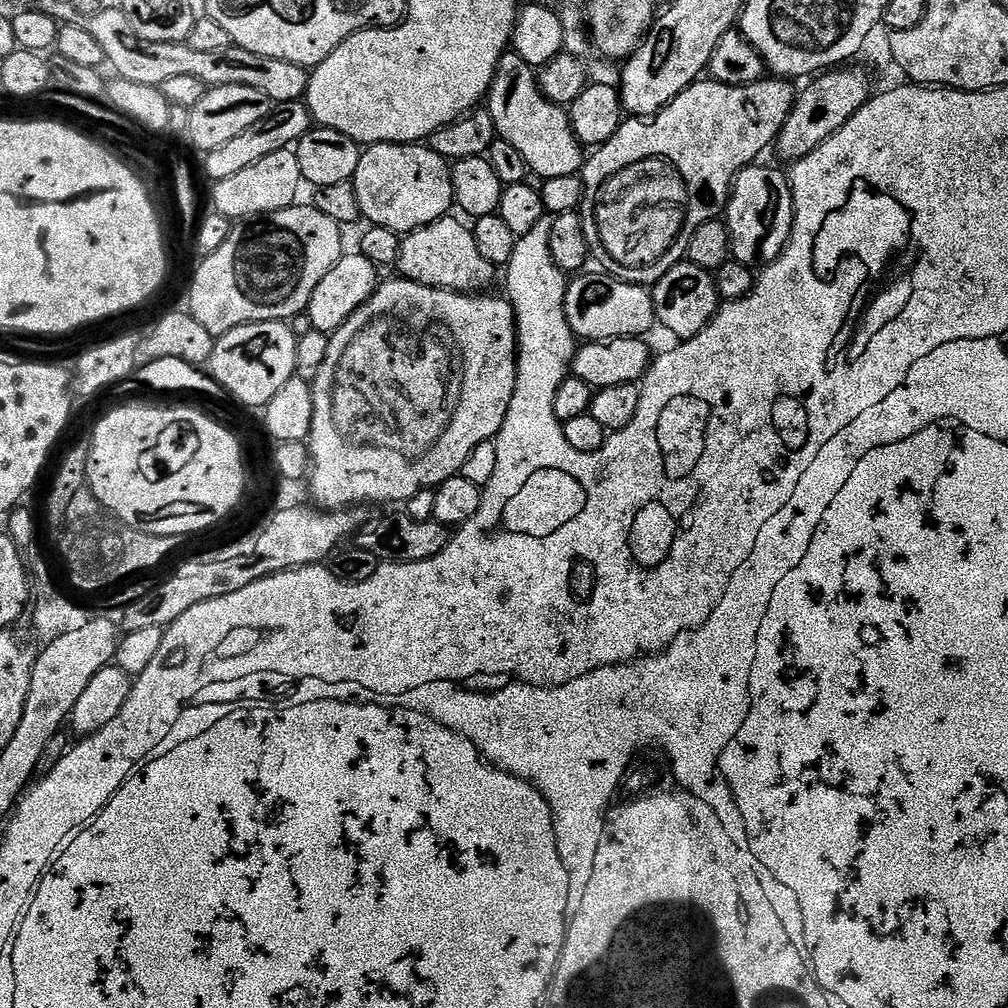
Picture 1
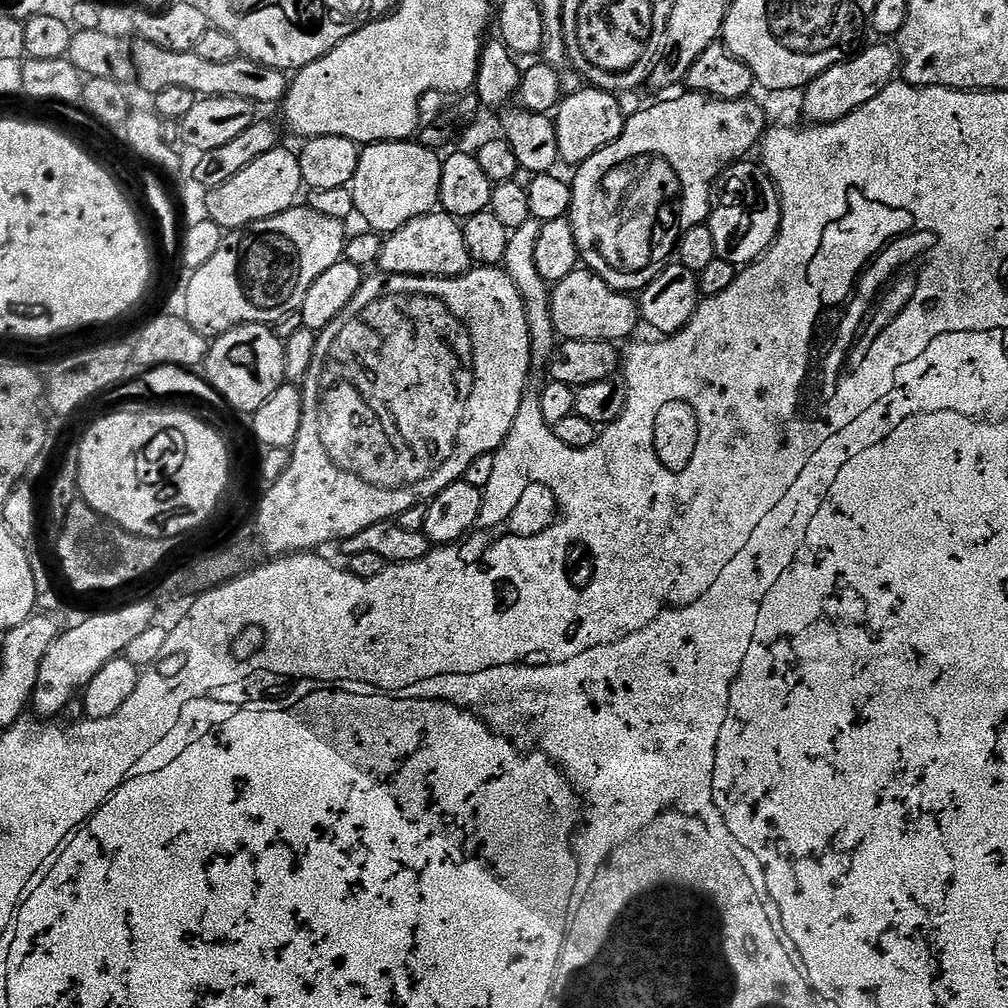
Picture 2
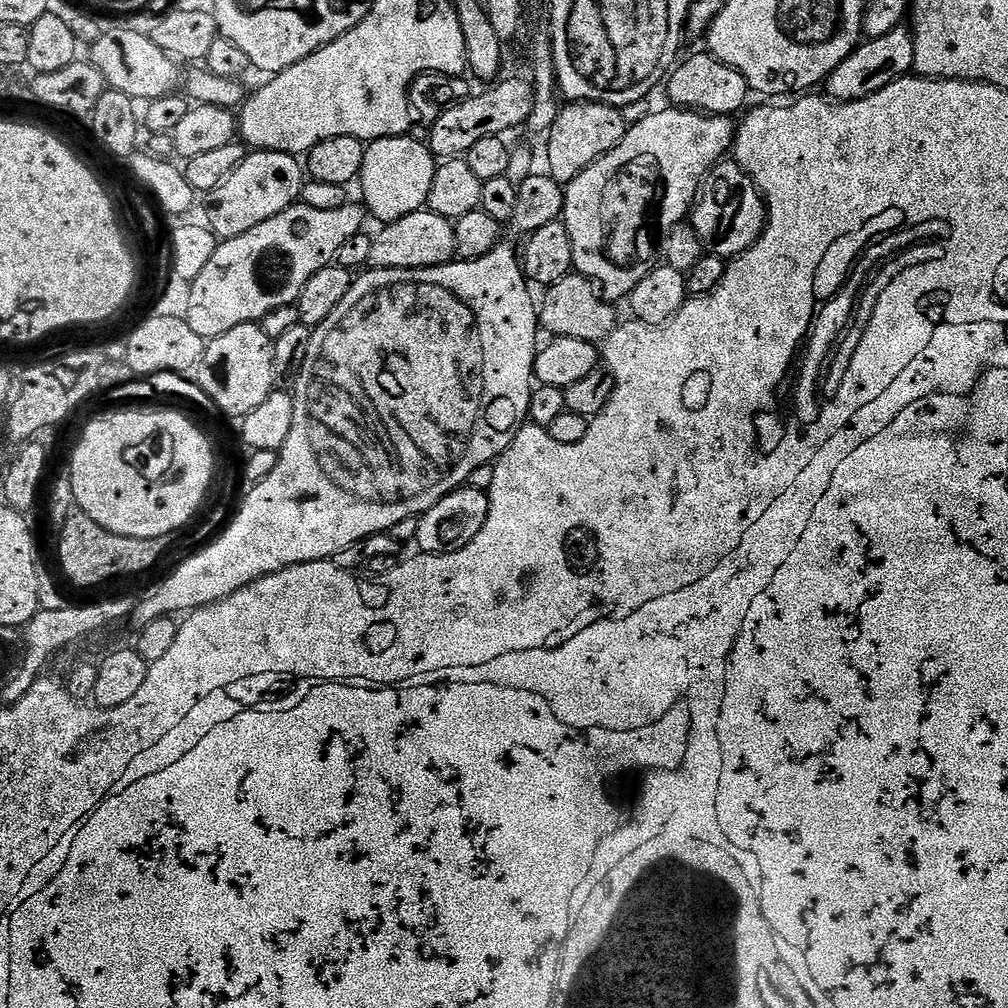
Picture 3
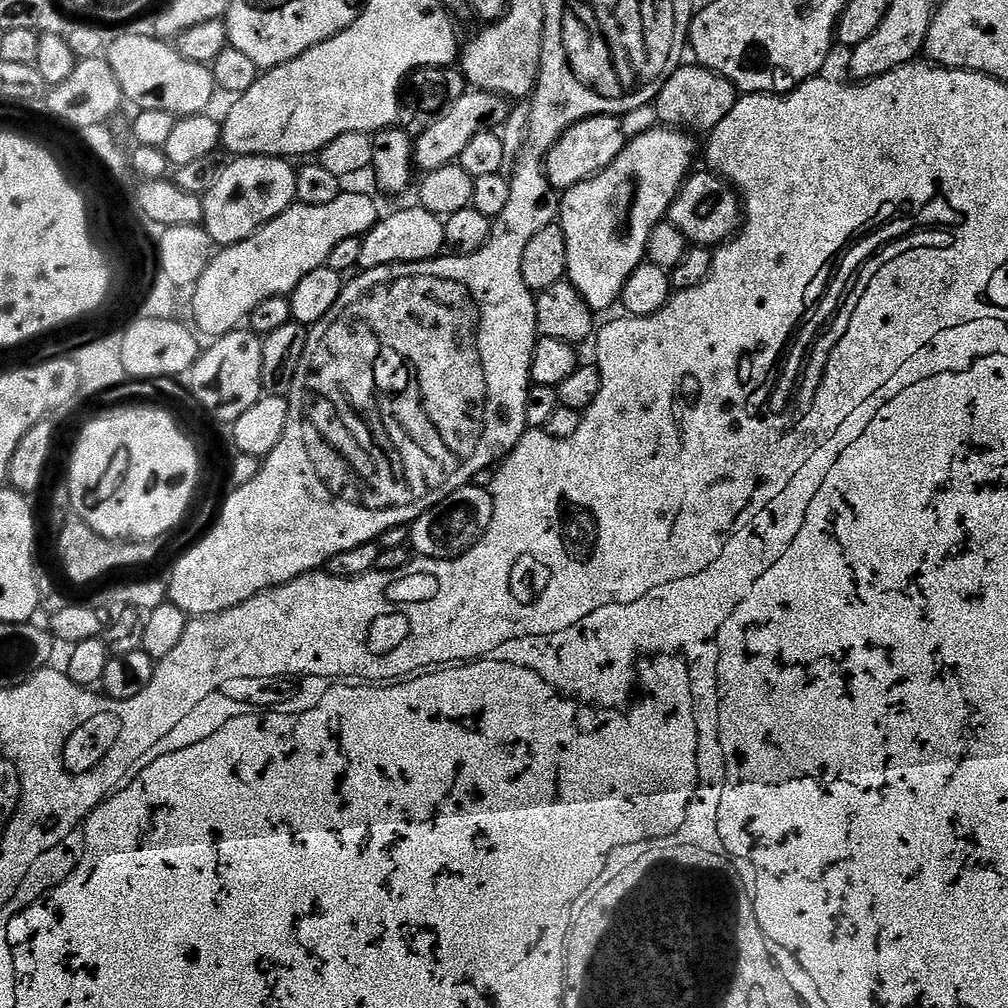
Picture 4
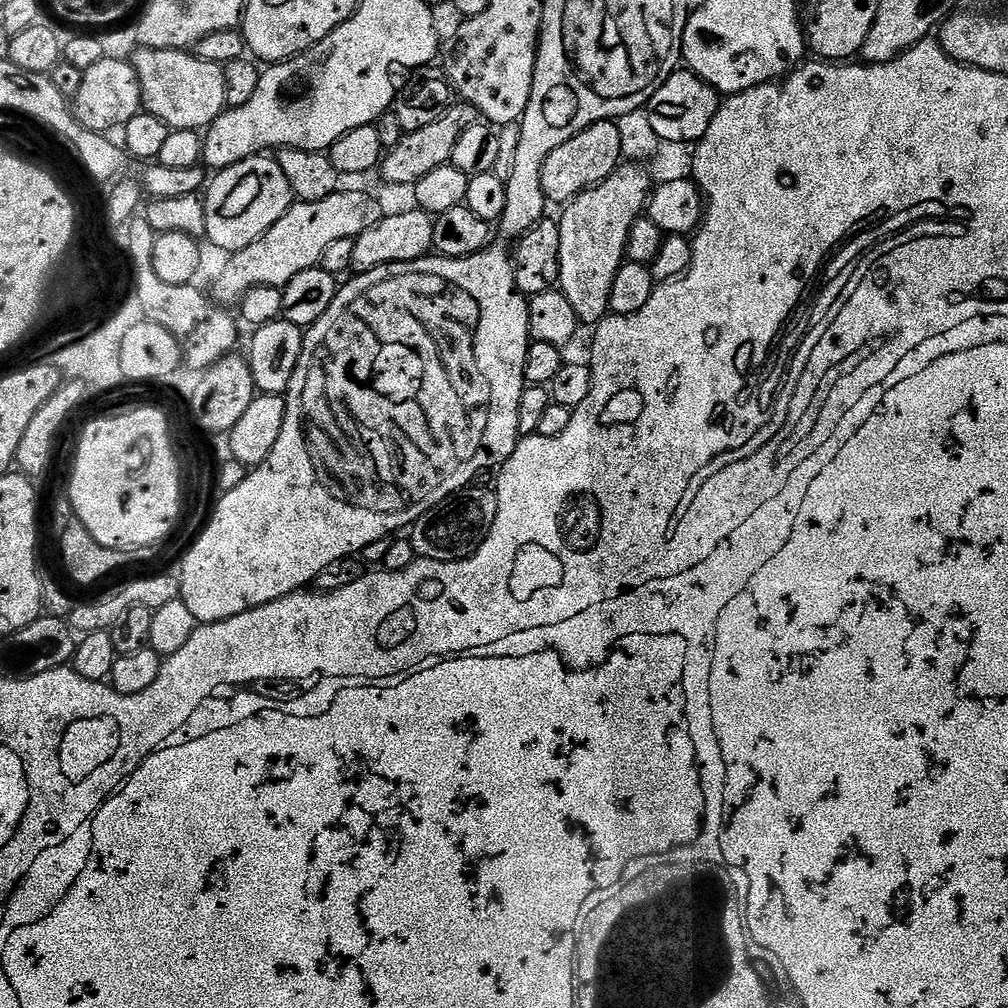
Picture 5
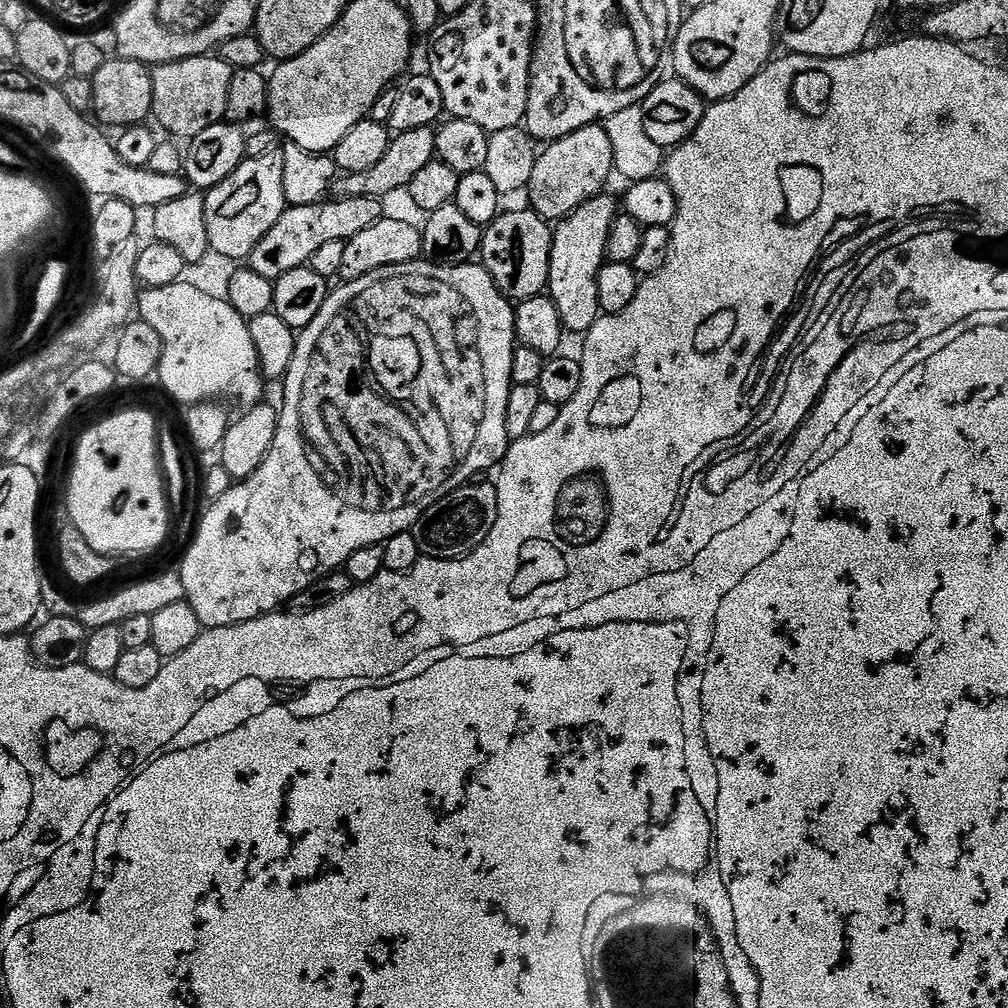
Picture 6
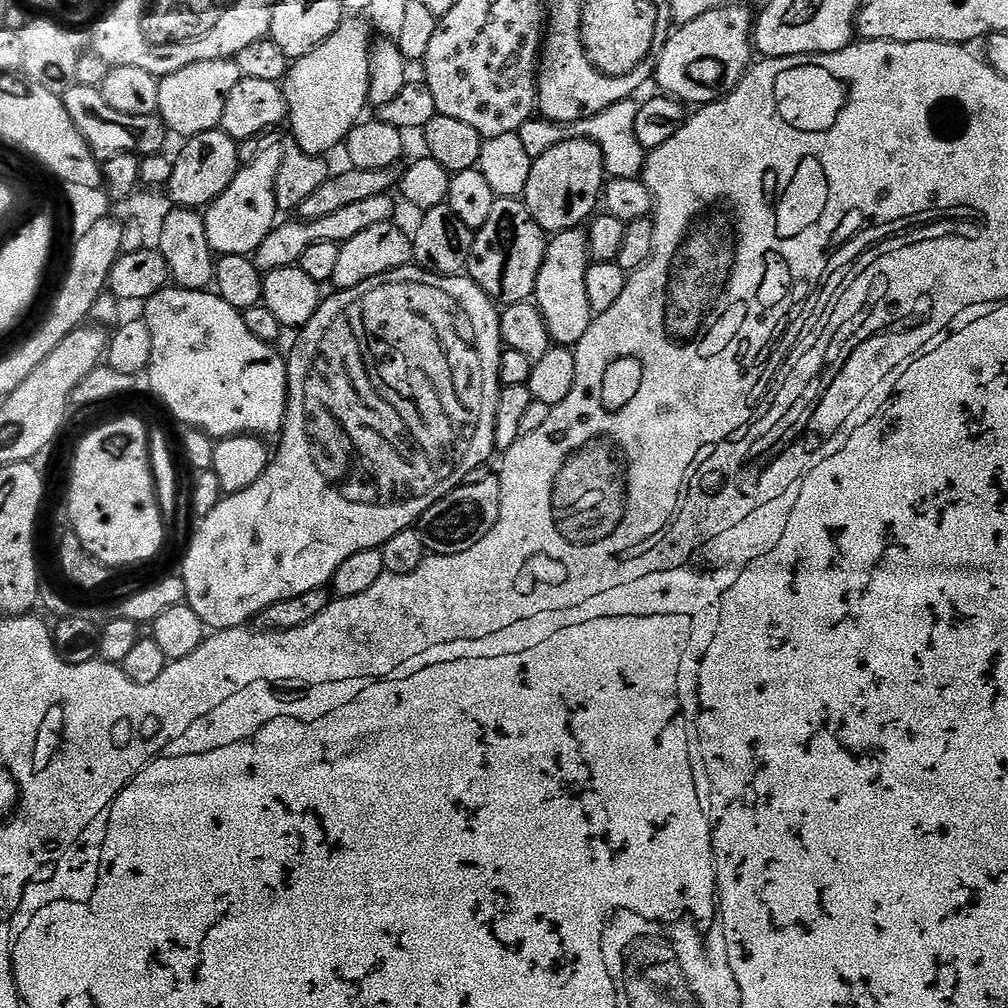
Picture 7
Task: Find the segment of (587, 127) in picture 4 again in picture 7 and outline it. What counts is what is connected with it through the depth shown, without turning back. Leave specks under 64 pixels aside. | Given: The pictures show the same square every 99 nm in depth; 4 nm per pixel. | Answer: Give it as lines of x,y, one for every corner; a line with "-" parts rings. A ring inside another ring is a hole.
565,138
558,146
546,150
546,154
542,154
542,158
532,161
530,179
526,182
526,190
522,199
530,210
534,222
538,222
538,226
542,226
545,234
569,232
572,228
580,228
597,211
605,187
606,173
602,150
592,140

